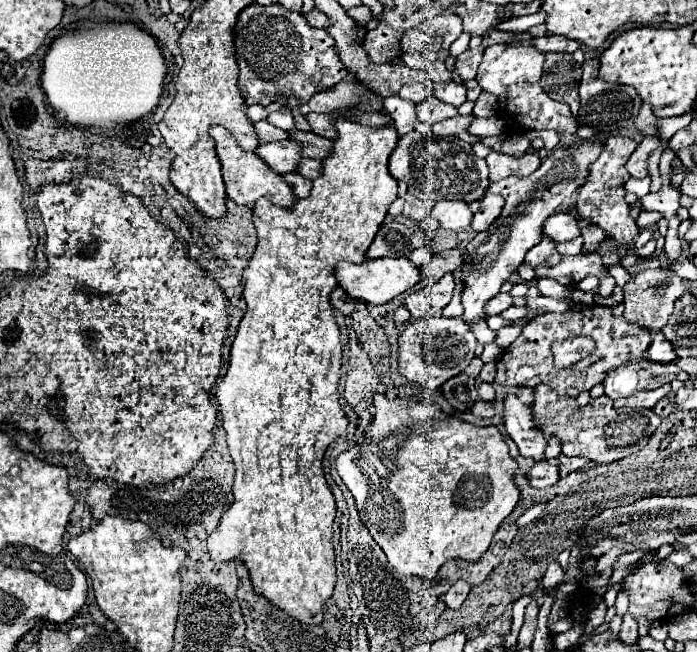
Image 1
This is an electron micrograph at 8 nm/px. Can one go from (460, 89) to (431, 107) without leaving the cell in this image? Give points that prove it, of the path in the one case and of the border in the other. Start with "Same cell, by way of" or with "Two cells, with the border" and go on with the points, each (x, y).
Two cells, with the border (434, 93), (435, 97), (438, 97), (440, 100), (442, 100), (442, 102), (447, 102), (448, 104), (451, 104), (452, 106), (455, 106), (458, 109)

